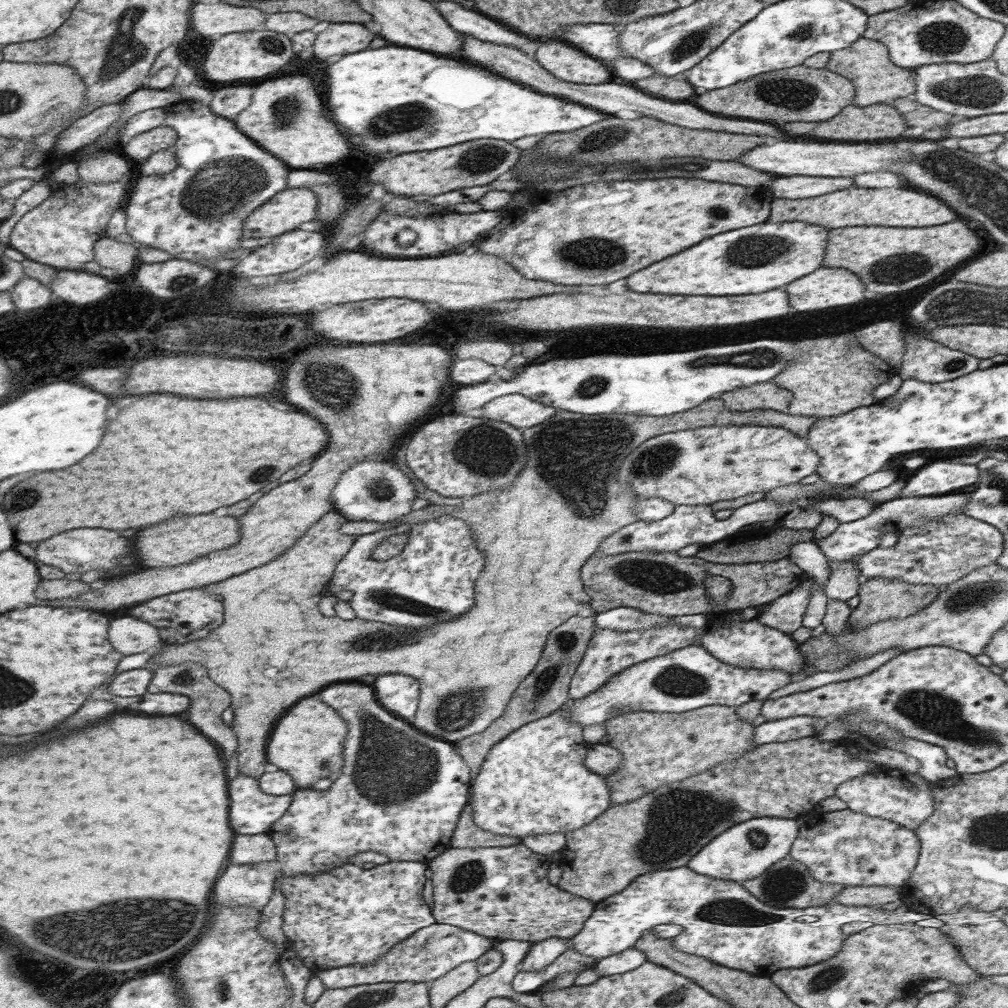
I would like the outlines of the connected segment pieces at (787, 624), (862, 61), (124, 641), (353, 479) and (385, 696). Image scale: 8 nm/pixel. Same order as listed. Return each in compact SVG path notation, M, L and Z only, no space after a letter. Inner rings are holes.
M806 578L800 581L794 590L766 603L755 620L790 635L790 632L802 626L802 616L812 596L810 588L812 588L810 580Z
M864 36L860 37L854 44L831 53L831 60L825 66L826 69L835 71L839 75L852 79L856 88L856 106L870 106L870 104L880 104L904 98L904 96L914 96L916 73L913 69L905 69L896 66L891 61L888 47L880 41L872 40Z
M132 616L114 620L111 628L113 646L126 656L142 654L151 648L164 645L159 629L156 629L151 623Z
M364 459L352 464L352 468L344 474L344 480L336 487L335 510L349 521L392 522L410 512L414 496L414 484L410 482L410 476L406 476L405 471L394 468L390 460Z
M398 674L380 675L372 685L388 711L408 723L414 720L420 696L420 685L415 679Z

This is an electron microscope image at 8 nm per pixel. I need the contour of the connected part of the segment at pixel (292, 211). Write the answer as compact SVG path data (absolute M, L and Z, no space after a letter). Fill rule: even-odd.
M287 188L248 217L247 238L279 237L304 222L318 221L318 194L311 188Z

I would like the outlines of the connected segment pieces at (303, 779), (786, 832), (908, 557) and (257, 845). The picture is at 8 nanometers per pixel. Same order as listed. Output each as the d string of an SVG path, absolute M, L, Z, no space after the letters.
M306 698L302 702L298 702L282 720L280 725L276 728L276 733L272 736L272 746L268 746L268 754L272 754L272 762L274 766L288 771L296 782L299 783L300 789L305 788L316 788L319 784L320 779L328 777L336 777L336 779L342 776L344 773L344 740L346 736L351 732L351 727L346 724L346 720L332 708L328 706L326 702L322 700L316 700L316 698Z
M775 816L751 818L750 821L741 822L740 826L732 826L732 830L726 829L718 837L706 843L706 846L688 861L687 866L690 870L710 878L728 879L740 883L759 877L776 862L789 856L792 843L799 835L800 827L806 823L807 821L803 819L776 818Z
M963 512L956 513L956 515L950 513L945 520L928 521L928 524L922 527L902 529L902 532L899 533L898 542L894 546L872 549L870 552L856 557L855 562L859 564L863 579L888 577L890 579L900 579L900 581L910 584L932 584L936 586L946 584L948 586L972 570L996 563L998 557L1002 554L1003 547L1002 532L998 528L965 515Z
M269 833L243 835L236 838L236 850L232 850L232 864L266 864L279 860L276 838Z

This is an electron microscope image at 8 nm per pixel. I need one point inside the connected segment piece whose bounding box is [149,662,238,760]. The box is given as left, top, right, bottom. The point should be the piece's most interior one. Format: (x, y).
(210, 700)

